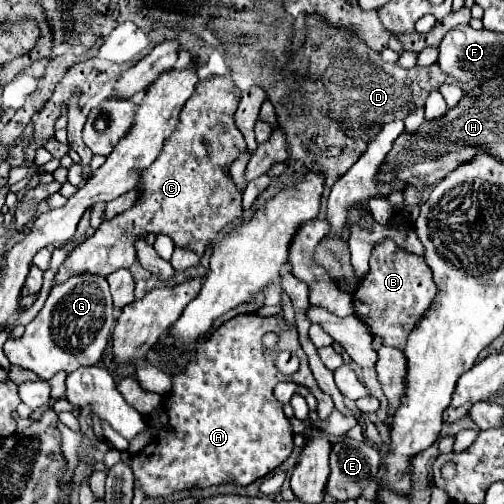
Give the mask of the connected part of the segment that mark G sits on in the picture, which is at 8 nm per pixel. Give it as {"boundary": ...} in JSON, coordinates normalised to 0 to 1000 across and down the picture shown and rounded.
{"boundary":[[[192,544],[141,548],[125,563],[101,571],[89,607],[50,647],[42,671],[18,667],[10,679],[10,702],[26,726],[65,734],[85,754],[97,754],[113,738],[141,742],[161,726],[188,726],[204,710],[224,647],[224,595],[212,556]]]}

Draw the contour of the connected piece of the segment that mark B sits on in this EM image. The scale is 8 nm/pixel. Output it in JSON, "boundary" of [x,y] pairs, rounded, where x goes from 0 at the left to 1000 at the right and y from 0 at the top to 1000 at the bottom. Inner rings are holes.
{"boundary":[[[764,472],[744,488],[736,504],[736,532],[700,579],[704,627],[732,647],[740,667],[760,675],[760,687],[800,690],[812,659],[827,647],[835,623],[855,607],[863,583],[867,563],[859,560],[859,540],[851,536],[843,512],[812,504]]]}

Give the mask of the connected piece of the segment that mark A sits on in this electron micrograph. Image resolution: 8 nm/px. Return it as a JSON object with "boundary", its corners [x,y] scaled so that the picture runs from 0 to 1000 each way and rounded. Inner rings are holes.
{"boundary":[[[478,623],[458,631],[454,639],[438,643],[419,671],[403,675],[387,690],[387,710],[343,746],[343,778],[335,786],[335,798],[327,806],[335,821],[335,849],[347,853],[347,861],[319,861],[308,869],[300,881],[292,881],[272,905],[260,909],[260,929],[268,937],[268,964],[284,968],[292,984],[335,984],[347,972],[363,968],[411,968],[423,960],[450,956],[454,948],[466,948],[470,960],[498,960],[502,952],[534,940],[542,929],[550,929],[581,893],[581,853],[573,833],[562,821],[562,802],[546,794],[542,770],[550,758],[589,758],[605,762],[617,770],[625,790],[633,794],[633,829],[645,833],[657,813],[661,813],[661,794],[645,778],[633,774],[617,734],[613,734],[613,710],[601,698],[593,675],[589,675],[589,655],[577,651],[565,635],[554,635],[546,627],[522,631],[506,623]],[[530,659],[550,659],[554,663],[554,683],[542,702],[526,702],[518,671]],[[562,694],[581,694],[597,726],[585,742],[558,742],[546,726],[550,698]]]}

